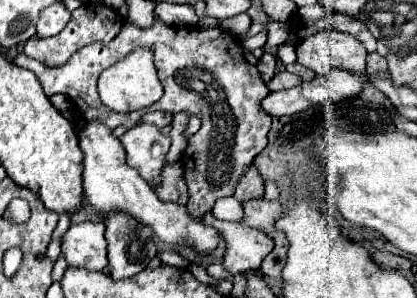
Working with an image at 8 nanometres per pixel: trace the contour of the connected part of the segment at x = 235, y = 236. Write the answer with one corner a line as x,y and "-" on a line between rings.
212,211
205,214
203,221
224,232
224,240
226,240
224,268
230,274
244,274
248,270
260,268
262,260
274,248
274,242
268,234
252,228
240,228
240,224
236,222
218,220
213,216

